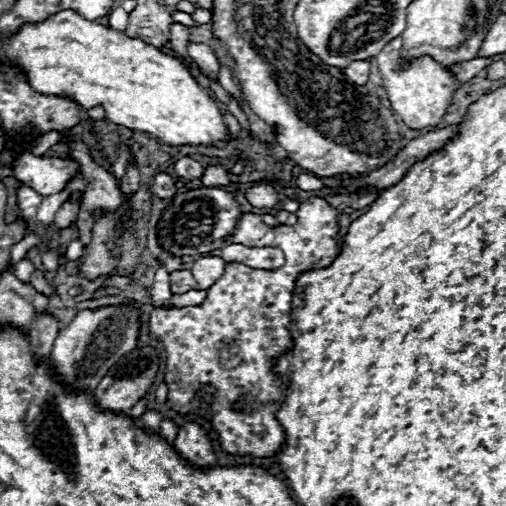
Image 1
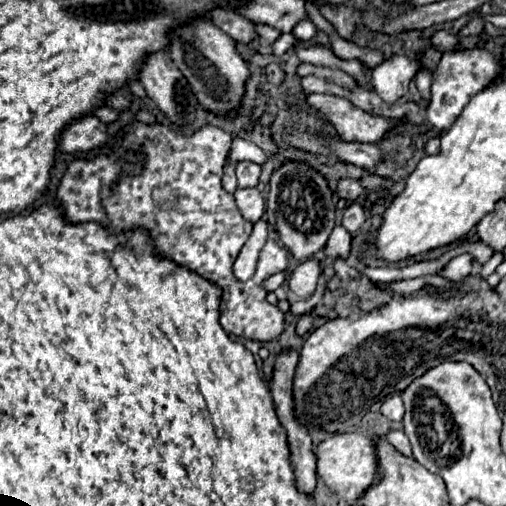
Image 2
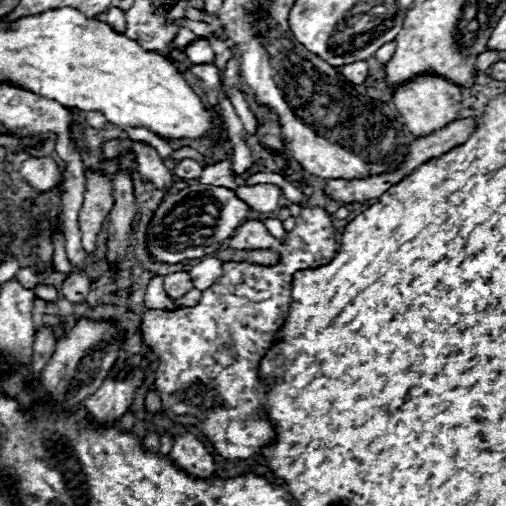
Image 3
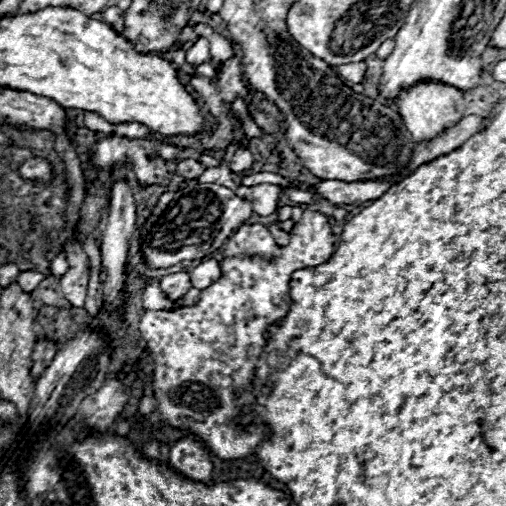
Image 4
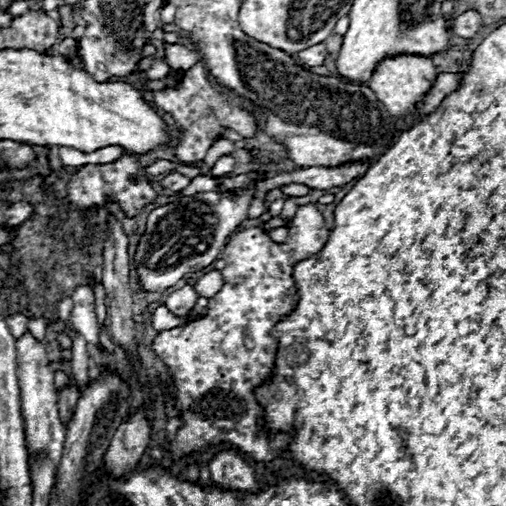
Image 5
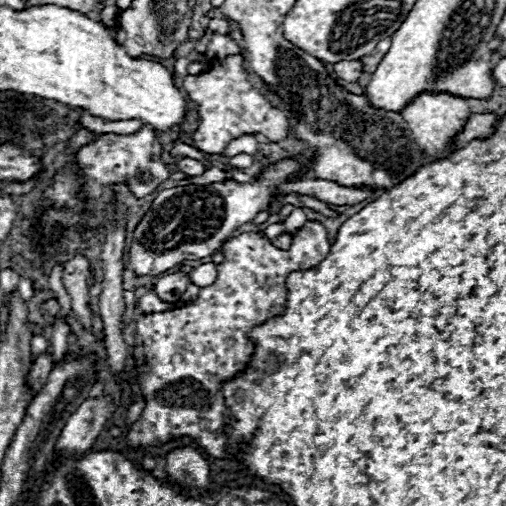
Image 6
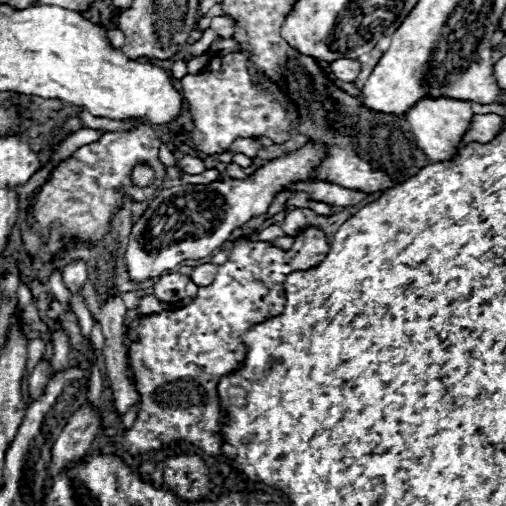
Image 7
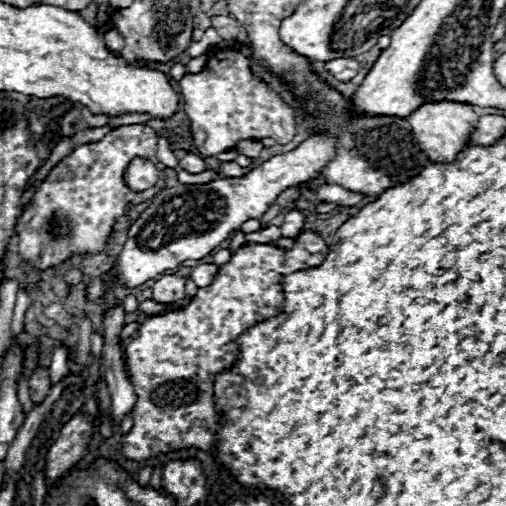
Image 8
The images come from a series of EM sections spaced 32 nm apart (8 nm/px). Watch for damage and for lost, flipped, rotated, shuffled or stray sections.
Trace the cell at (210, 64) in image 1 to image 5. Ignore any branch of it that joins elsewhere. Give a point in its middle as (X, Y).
(160, 70)

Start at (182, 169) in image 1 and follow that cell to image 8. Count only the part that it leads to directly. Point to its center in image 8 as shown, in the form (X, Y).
(192, 164)

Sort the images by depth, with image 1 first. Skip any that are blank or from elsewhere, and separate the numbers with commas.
1, 2, 3, 4, 5, 6, 7, 8

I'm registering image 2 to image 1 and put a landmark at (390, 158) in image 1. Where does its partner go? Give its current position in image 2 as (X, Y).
(301, 413)

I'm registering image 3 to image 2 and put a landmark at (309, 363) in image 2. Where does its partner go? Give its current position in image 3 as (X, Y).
(340, 166)

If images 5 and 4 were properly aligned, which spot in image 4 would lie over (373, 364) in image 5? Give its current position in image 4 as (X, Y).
(349, 385)

